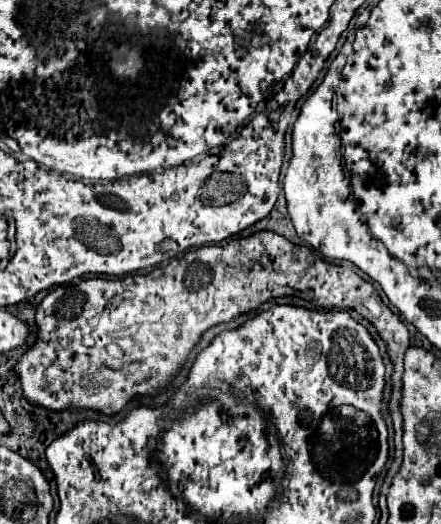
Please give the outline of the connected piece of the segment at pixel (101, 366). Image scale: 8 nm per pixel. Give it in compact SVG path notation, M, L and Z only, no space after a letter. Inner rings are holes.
M256 231L248 237L232 239L226 245L188 251L180 261L172 259L168 265L156 267L146 275L86 279L56 287L38 305L36 345L28 349L16 365L24 397L34 405L52 411L90 407L114 415L132 395L152 395L166 387L208 327L230 321L240 313L248 313L260 303L282 295L298 295L322 309L342 307L356 309L364 315L386 341L388 355L394 363L392 389L394 385L402 387L402 363L406 347L410 347L410 335L398 315L380 301L372 283L362 279L350 265L328 263L312 249L294 245L282 235ZM150 313L154 313L154 317ZM154 321L156 327L150 327ZM126 327L146 327L148 331L114 337L118 329ZM84 335L94 337L92 347L82 343ZM108 343L116 343L122 349L120 359L106 353Z

